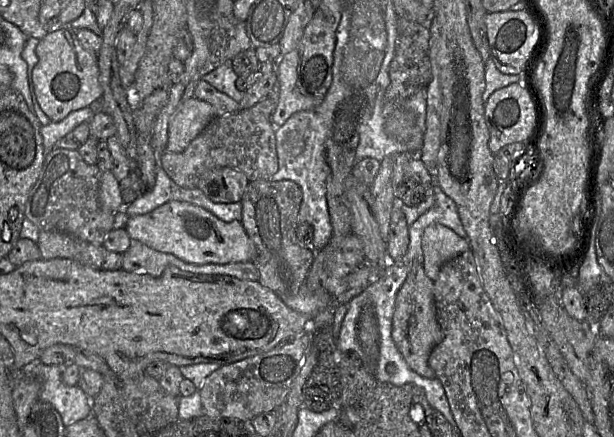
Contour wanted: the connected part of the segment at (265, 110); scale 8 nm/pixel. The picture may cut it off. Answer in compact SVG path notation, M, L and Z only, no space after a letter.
M269 97L251 108L215 117L181 153L165 151L161 166L177 185L196 189L202 175L218 167L231 166L243 171L248 180L270 180L278 171L275 127L272 114L276 104Z

